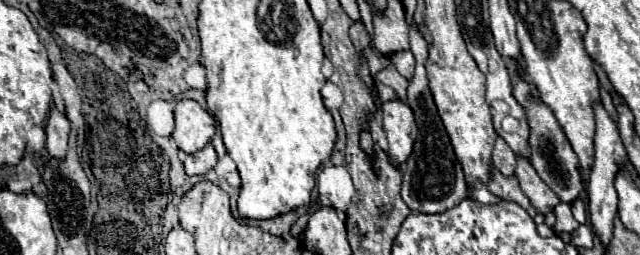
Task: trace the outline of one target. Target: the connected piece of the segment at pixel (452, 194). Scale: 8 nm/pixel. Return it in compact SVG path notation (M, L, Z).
M415 22L409 24L409 40L411 40L409 50L413 52L417 66L415 66L415 74L409 82L409 88L407 88L407 106L411 106L413 114L415 114L419 136L415 140L413 152L411 152L407 166L405 166L401 196L413 212L439 214L443 210L457 206L461 200L465 200L469 196L469 188L467 188L461 164L457 162L457 158L453 154L449 136L445 132L445 126L441 122L441 116L435 108L435 102L433 102L433 96L431 96L431 90L429 90L429 80L427 80L427 72L425 72L427 42L425 42L425 38L419 32L419 26Z

